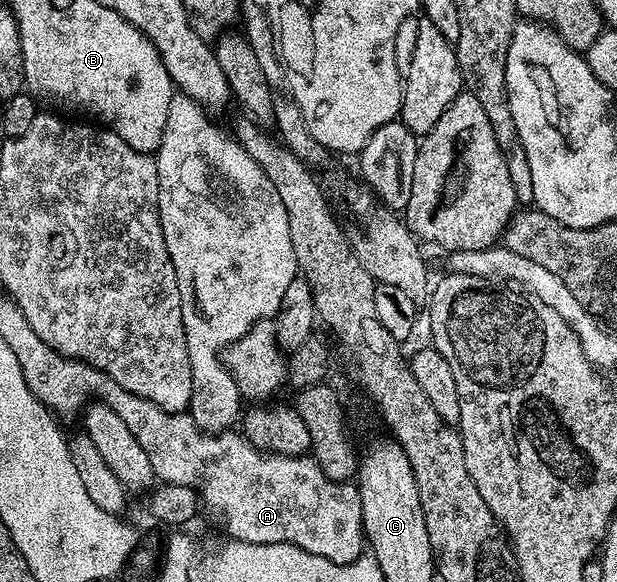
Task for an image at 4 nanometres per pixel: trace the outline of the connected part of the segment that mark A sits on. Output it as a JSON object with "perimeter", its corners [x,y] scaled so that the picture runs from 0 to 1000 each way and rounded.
{"perimeter":[[[306,710],[285,711],[282,720],[285,734],[277,727],[258,734],[259,765],[277,768],[276,828],[319,840],[321,863],[342,876],[344,888],[370,912],[374,926],[399,933],[472,933],[514,957],[558,971],[590,952],[585,847],[574,828],[548,830],[527,820],[502,780],[439,782],[413,770],[386,739],[329,741]]]}

